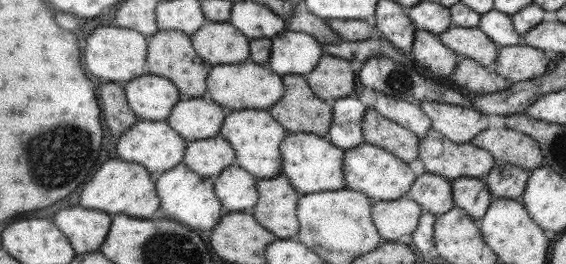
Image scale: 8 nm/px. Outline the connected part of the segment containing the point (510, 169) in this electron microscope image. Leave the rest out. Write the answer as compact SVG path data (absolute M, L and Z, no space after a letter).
M495 161L484 176L486 187L492 198L519 199L526 186L530 171L510 163Z

